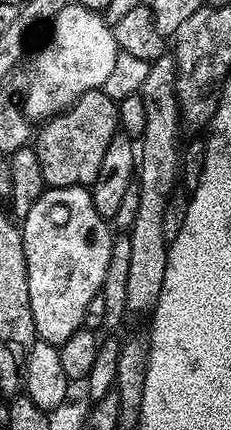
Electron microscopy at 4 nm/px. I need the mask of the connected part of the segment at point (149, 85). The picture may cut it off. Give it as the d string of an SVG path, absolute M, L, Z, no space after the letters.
M167 52L159 60L150 62L147 80L143 80L140 95L147 116L147 128L139 139L139 208L127 231L131 240L131 265L127 271L125 308L130 315L149 316L159 304L159 292L163 292L163 276L167 276L169 242L163 236L163 214L168 198L179 186L177 132L183 128L183 111L177 102L177 65L172 53Z

